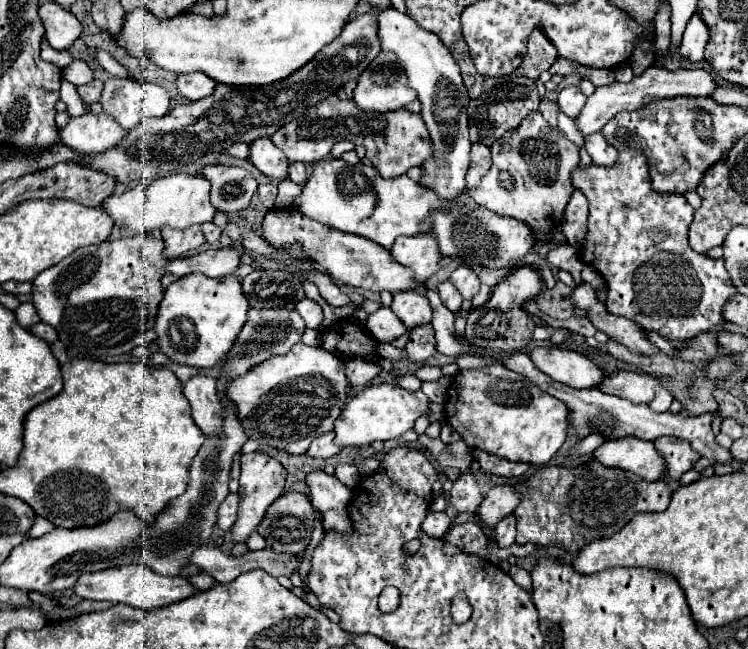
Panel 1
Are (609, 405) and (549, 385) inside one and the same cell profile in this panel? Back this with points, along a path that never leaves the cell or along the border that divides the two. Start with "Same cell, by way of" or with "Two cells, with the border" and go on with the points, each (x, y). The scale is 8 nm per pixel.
Same cell, by way of (578, 395)

